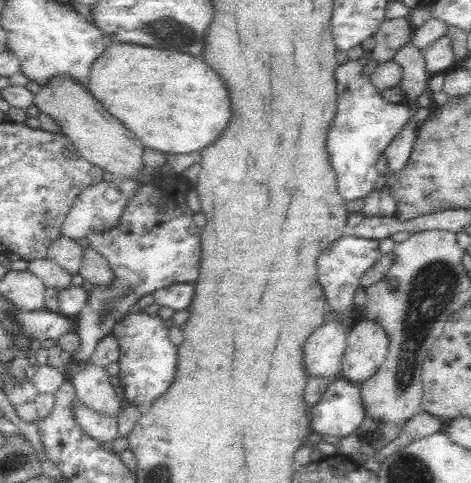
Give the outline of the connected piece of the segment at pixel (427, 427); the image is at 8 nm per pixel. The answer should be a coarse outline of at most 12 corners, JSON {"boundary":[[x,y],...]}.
{"boundary":[[422,411],[374,453],[378,460],[406,444],[445,431],[451,420]]}

